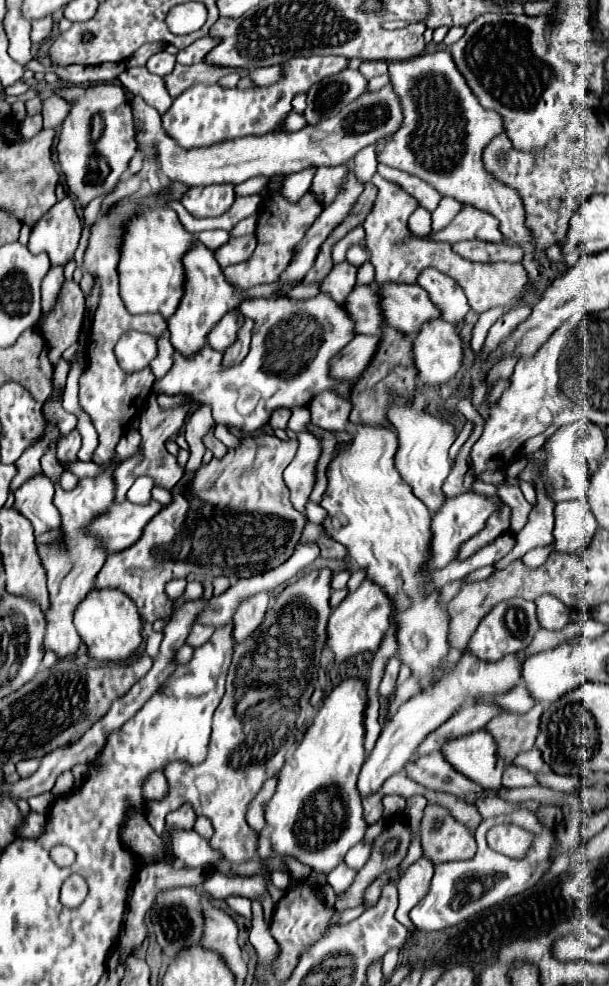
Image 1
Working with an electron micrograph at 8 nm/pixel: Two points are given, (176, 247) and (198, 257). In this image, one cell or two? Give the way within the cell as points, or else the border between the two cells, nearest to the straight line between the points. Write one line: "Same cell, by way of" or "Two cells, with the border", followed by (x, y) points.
Two cells, with the border (168, 321), (177, 311), (184, 294), (186, 276), (183, 258), (188, 251), (195, 247), (198, 241)

